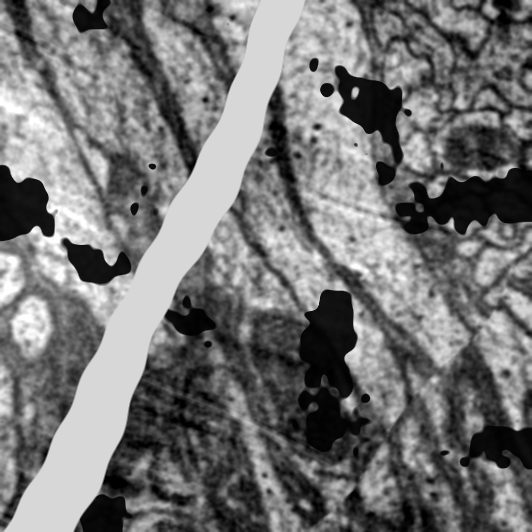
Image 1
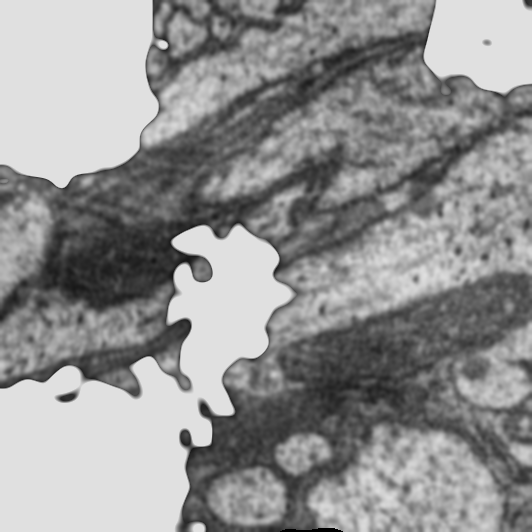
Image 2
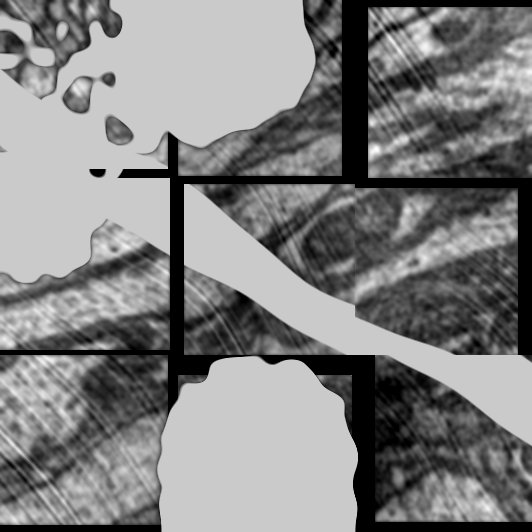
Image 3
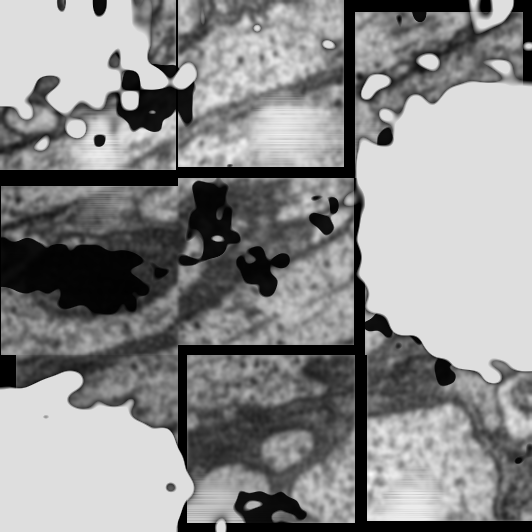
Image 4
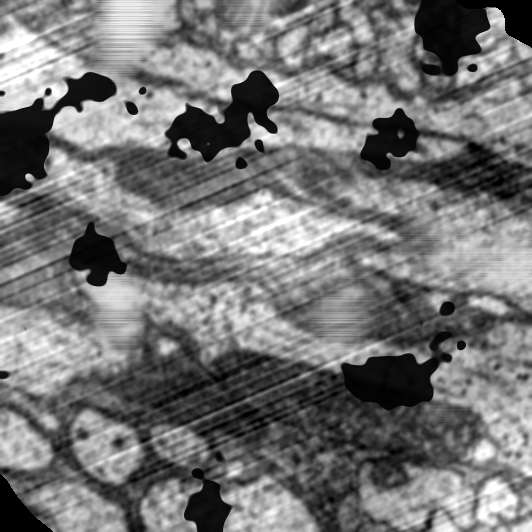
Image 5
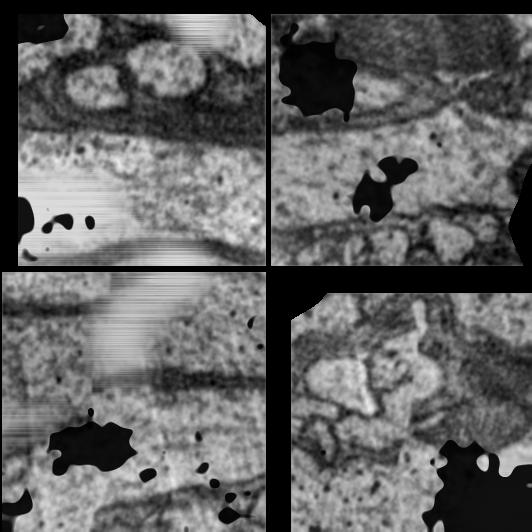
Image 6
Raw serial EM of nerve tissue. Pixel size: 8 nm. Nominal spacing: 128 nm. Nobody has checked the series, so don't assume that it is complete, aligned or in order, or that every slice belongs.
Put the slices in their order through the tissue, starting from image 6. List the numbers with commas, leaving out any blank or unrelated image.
6, 4, 2, 5, 3, 1

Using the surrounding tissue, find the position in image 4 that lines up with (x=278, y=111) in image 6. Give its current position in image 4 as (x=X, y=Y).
(x=197, y=151)

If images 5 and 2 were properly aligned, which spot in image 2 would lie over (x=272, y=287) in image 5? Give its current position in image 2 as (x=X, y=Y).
(x=292, y=274)

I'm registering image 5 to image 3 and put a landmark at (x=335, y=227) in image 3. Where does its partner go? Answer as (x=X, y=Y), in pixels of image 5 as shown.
(x=332, y=290)

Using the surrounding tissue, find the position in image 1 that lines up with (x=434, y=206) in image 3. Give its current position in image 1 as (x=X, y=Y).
(x=320, y=483)

